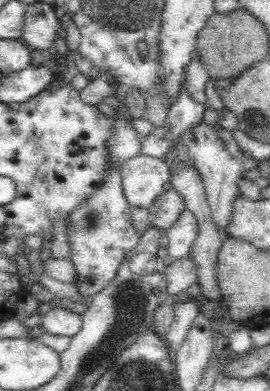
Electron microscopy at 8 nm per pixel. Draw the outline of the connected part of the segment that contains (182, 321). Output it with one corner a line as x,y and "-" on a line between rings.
197,299
190,301
178,302
174,305
174,321
166,334
165,342
168,347
176,352
179,345
183,343
185,335
192,327
193,321
201,311
200,303

